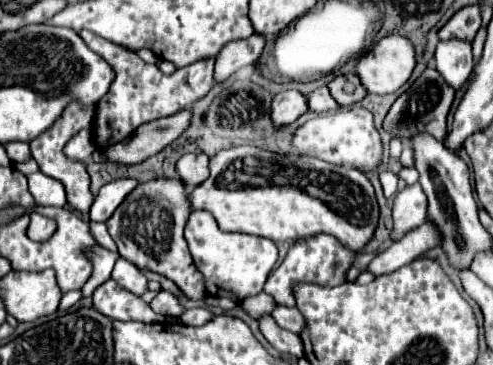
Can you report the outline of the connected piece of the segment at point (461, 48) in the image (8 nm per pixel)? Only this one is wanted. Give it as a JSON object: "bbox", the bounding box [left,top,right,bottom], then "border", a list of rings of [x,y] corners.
{"bbox":[435,39,473,91],"border":[[[459,39],[441,41],[435,53],[435,67],[445,79],[445,83],[449,83],[449,87],[459,91],[467,83],[473,69],[471,43]]]}

